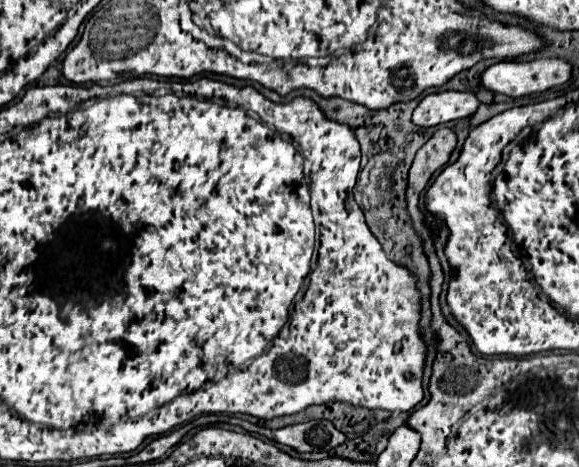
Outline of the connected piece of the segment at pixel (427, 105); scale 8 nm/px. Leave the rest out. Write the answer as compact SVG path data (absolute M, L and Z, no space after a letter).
M436 92L428 94L426 98L420 100L420 104L414 108L412 122L416 126L436 126L442 122L458 120L472 116L478 108L478 100L470 92Z

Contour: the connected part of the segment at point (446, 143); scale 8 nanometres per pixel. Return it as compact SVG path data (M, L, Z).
M442 128L438 130L414 156L414 162L408 170L408 186L406 186L406 214L410 216L412 228L420 234L420 236L428 236L426 228L424 228L424 210L422 210L422 202L420 196L430 180L430 176L442 168L448 158L450 152L456 146L456 134L450 128Z

